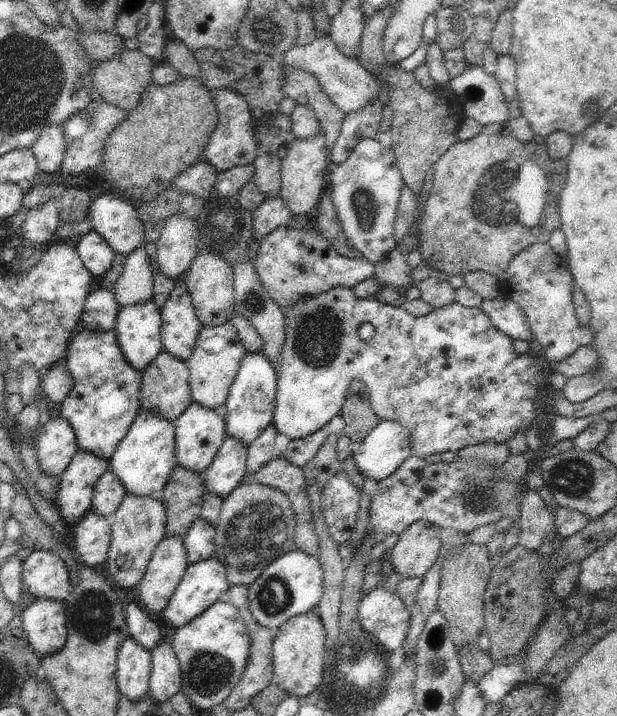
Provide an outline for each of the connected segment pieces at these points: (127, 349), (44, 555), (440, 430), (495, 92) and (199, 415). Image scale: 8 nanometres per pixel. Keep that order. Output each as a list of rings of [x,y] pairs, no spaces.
[[[153,300],[146,304],[134,304],[134,306],[126,306],[118,311],[113,331],[116,333],[118,346],[124,354],[124,360],[135,368],[138,372],[142,372],[163,350],[162,346],[162,324],[161,309],[156,307]]]
[[[31,552],[21,563],[21,583],[27,594],[36,599],[65,602],[74,589],[64,561],[53,552]]]
[[[339,286],[324,292],[324,294],[318,294],[318,296],[310,298],[310,300],[304,295],[294,299],[289,310],[284,311],[283,315],[285,316],[286,338],[282,345],[282,368],[277,379],[276,408],[274,409],[271,423],[276,426],[278,434],[284,434],[291,440],[306,438],[318,432],[322,427],[327,427],[330,420],[339,414],[344,402],[346,388],[348,388],[350,380],[354,380],[354,378],[360,378],[367,384],[367,389],[369,390],[368,399],[371,403],[372,411],[378,415],[380,420],[397,422],[410,430],[411,456],[427,460],[433,455],[450,452],[450,450],[457,453],[467,446],[476,446],[476,444],[492,442],[492,440],[498,442],[498,444],[500,442],[507,444],[507,441],[517,433],[528,436],[527,430],[530,428],[531,422],[536,422],[540,427],[547,425],[545,417],[551,413],[553,401],[557,397],[555,391],[547,386],[547,371],[543,368],[540,360],[530,352],[518,355],[512,345],[513,339],[500,332],[490,322],[490,318],[487,318],[487,314],[481,307],[468,308],[455,302],[450,306],[430,311],[426,316],[415,317],[408,314],[401,306],[395,307],[384,304],[378,301],[377,297],[356,298],[351,289]]]
[[[468,64],[467,69],[461,72],[458,78],[449,82],[449,92],[456,93],[455,99],[461,104],[464,109],[464,116],[467,118],[472,118],[482,125],[508,121],[508,112],[511,106],[504,102],[504,96],[502,96],[498,82],[492,74],[484,72],[483,65]]]
[[[193,402],[175,420],[174,434],[176,435],[176,464],[201,474],[210,466],[226,438],[226,423],[222,411],[210,410]]]

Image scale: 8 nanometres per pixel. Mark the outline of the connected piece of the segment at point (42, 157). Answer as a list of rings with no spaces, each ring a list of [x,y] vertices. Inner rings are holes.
[[[50,126],[42,130],[40,138],[31,148],[37,160],[39,172],[48,174],[60,172],[59,168],[66,150],[63,138],[63,128],[58,128],[58,126]]]

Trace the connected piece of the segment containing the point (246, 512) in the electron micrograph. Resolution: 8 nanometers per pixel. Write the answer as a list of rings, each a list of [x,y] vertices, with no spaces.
[[[258,482],[240,484],[223,499],[219,518],[213,556],[224,566],[230,587],[250,586],[268,564],[294,548],[296,517],[282,490]]]

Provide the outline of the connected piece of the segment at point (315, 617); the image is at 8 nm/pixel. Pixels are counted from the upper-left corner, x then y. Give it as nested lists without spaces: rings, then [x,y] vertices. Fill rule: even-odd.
[[[317,608],[292,616],[277,629],[272,642],[274,679],[282,690],[292,696],[311,696],[322,680],[328,650],[324,646],[326,630]]]

